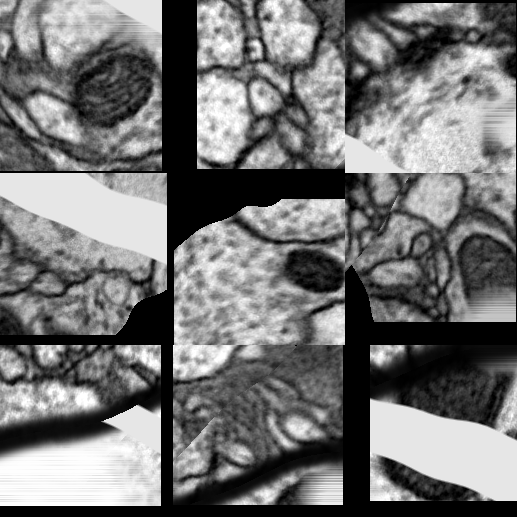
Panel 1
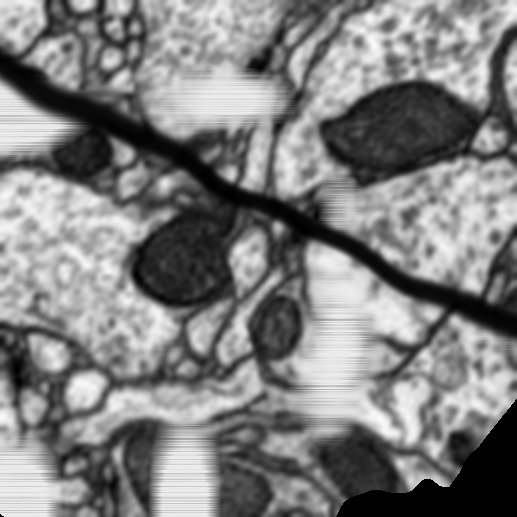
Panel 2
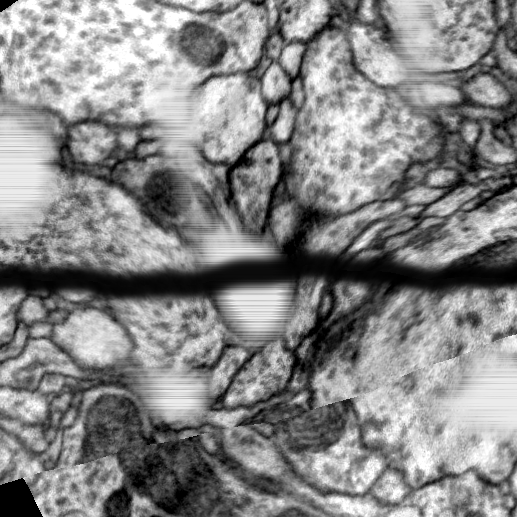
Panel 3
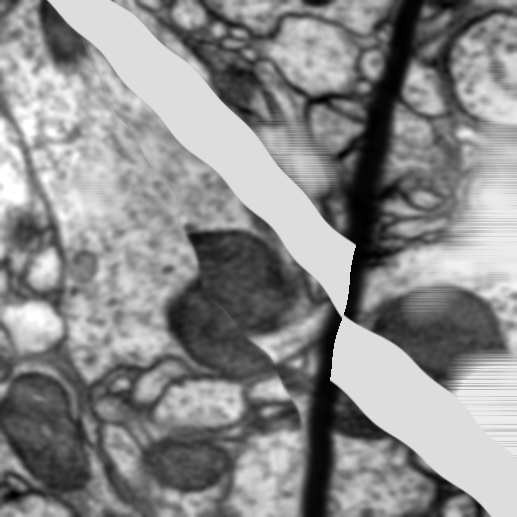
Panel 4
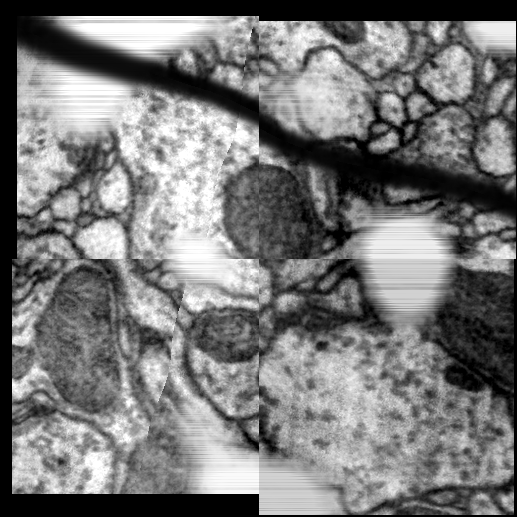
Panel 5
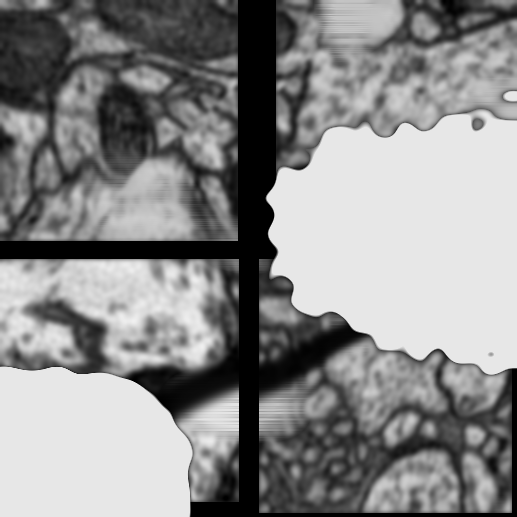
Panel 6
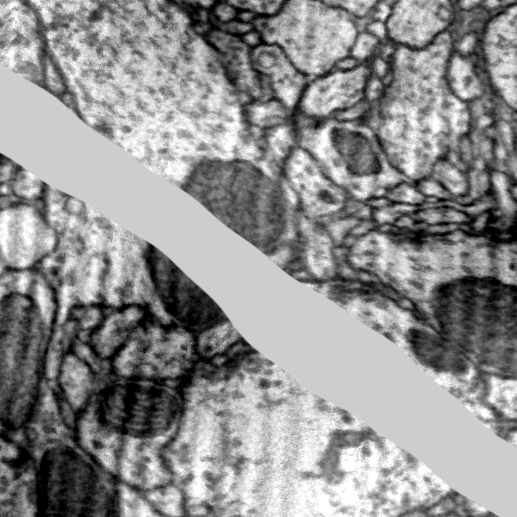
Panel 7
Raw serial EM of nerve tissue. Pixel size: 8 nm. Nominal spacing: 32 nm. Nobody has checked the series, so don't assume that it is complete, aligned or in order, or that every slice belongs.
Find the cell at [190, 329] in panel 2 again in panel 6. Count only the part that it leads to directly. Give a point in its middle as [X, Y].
[184, 109]

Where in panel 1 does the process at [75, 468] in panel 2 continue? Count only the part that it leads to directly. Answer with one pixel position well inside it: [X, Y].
[421, 246]

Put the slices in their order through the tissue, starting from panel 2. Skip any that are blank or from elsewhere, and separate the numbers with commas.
2, 5, 3, 4, 1, 7, 6

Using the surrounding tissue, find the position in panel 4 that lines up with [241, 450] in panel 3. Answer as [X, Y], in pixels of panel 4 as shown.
[119, 454]

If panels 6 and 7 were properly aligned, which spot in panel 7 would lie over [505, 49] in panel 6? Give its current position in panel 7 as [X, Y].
[77, 45]

